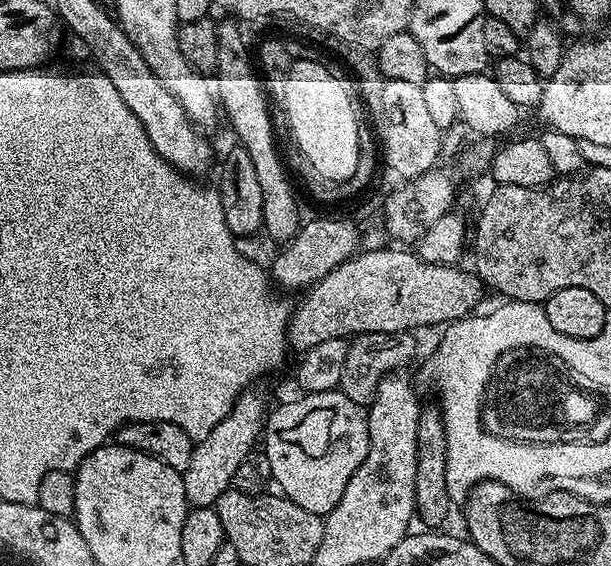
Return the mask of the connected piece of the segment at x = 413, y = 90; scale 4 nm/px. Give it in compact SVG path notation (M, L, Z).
M405 80L384 81L383 91L377 103L379 109L379 130L377 142L381 147L381 158L399 177L410 180L425 172L436 169L439 153L445 150L444 131L437 128L424 103L421 86L408 84Z

